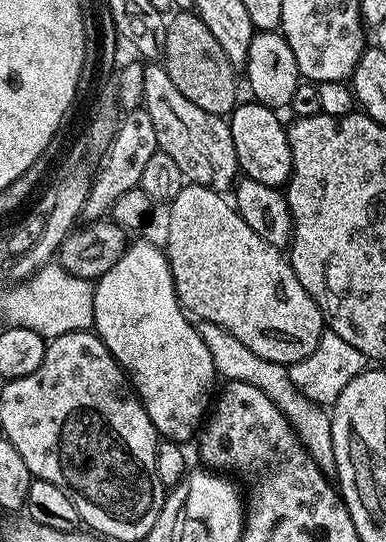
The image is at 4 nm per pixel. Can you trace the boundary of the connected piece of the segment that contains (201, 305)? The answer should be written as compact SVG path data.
M187 183L168 204L170 221L166 224L164 251L170 263L178 303L191 317L216 322L224 330L236 334L248 350L268 358L268 362L287 366L308 358L324 331L322 312L316 302L300 286L289 259L273 248L244 218L223 193L204 185Z

